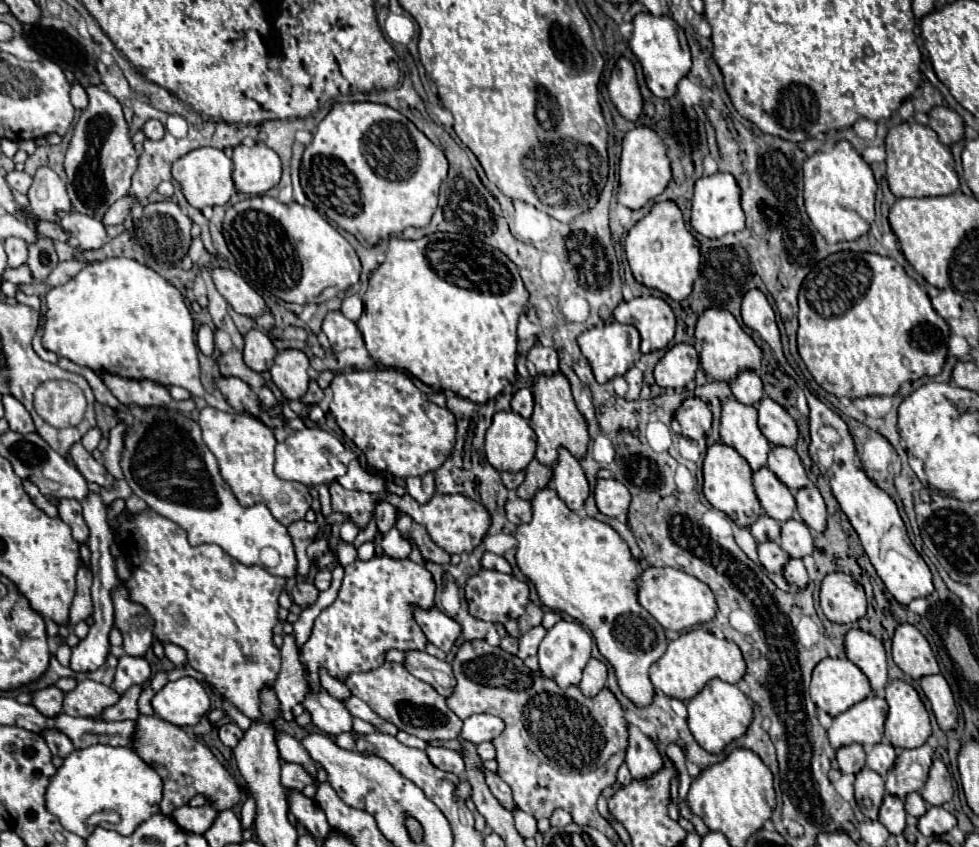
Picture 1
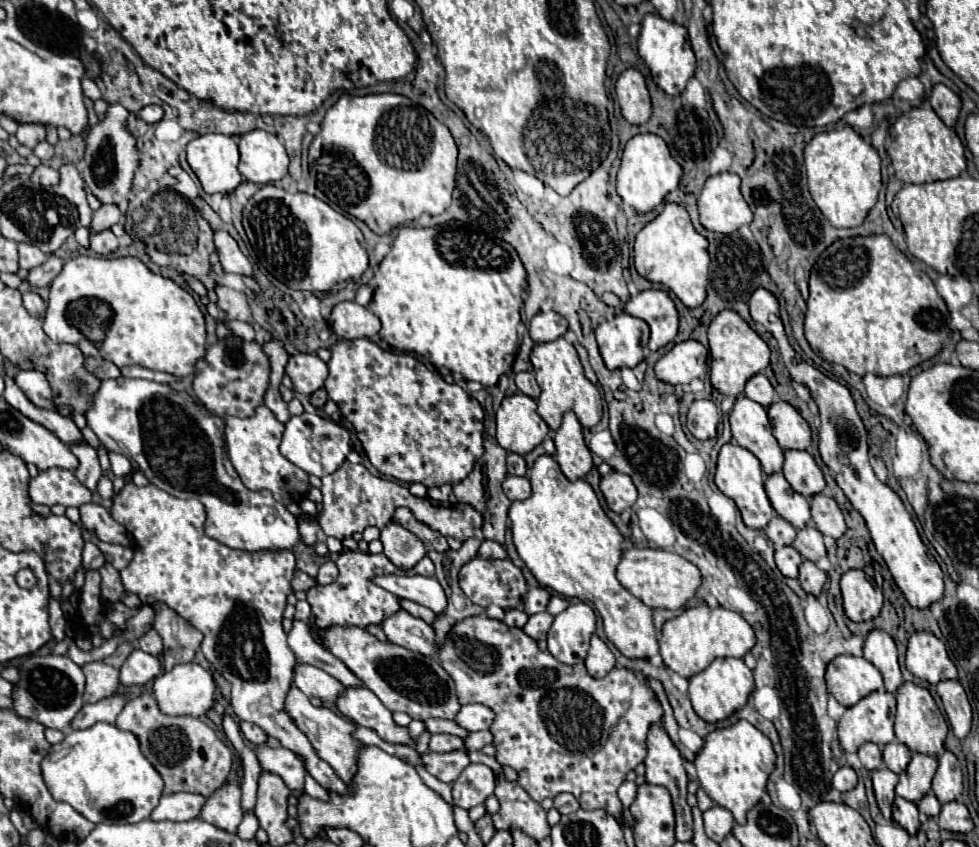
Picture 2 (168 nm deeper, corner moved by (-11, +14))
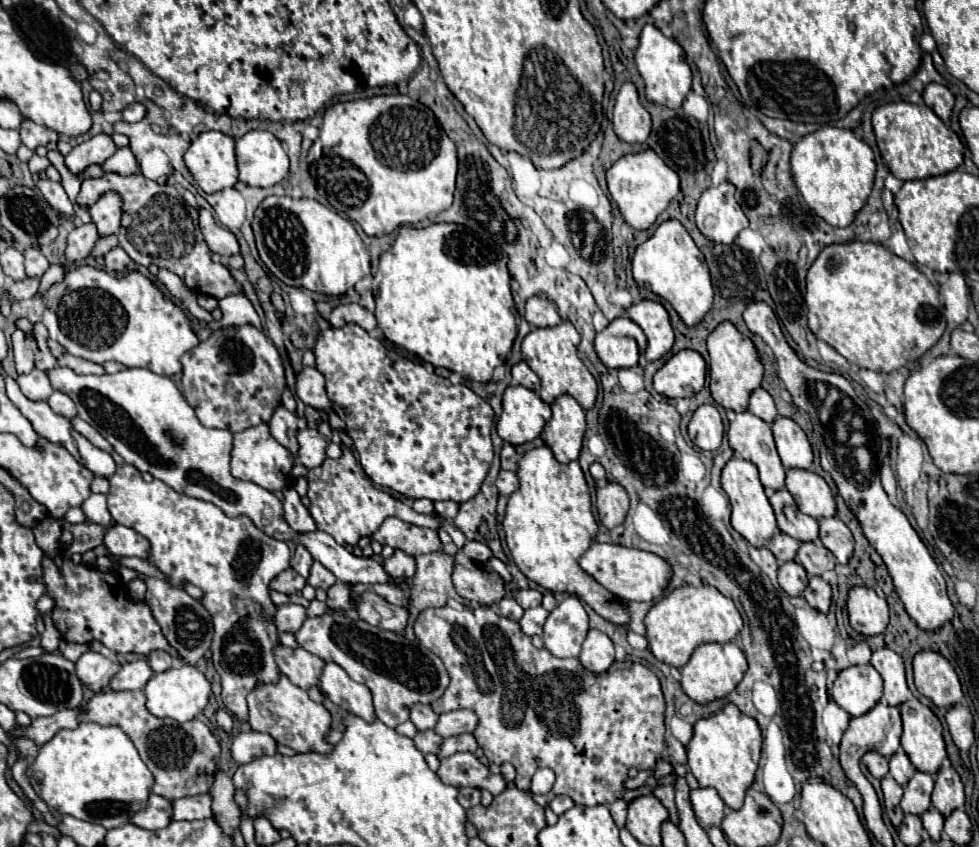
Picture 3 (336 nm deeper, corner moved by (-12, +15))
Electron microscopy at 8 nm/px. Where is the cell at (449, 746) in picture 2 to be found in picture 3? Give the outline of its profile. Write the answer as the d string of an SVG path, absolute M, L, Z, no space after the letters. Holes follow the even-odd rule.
M419 731L413 737L413 741L415 741L415 747L421 753L437 753L439 751L439 743L441 743L441 737L435 731Z

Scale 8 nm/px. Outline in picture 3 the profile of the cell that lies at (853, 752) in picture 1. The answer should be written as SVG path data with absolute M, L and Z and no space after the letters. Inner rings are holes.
M875 751L865 753L865 755L863 755L863 763L867 765L869 773L871 773L875 779L883 779L883 777L887 775L887 771L889 771L889 763L887 763L887 759L885 759L883 755L875 753Z

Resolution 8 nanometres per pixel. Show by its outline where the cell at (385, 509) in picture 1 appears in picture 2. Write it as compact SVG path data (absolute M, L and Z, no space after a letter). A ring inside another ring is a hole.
M390 520L380 530L380 542L384 544L384 554L398 566L398 568L412 568L418 560L426 556L424 542L418 542L414 534L406 528L398 526L398 522Z

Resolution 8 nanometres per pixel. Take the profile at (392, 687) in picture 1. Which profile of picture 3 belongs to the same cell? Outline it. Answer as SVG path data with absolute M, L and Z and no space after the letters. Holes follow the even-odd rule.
M343 615L309 617L295 633L299 647L321 657L323 661L335 661L347 675L369 687L373 695L375 715L387 725L397 727L409 719L409 707L415 703L431 703L443 695L449 685L449 675L443 661L419 643L411 643L399 633L375 629L365 621L353 621Z

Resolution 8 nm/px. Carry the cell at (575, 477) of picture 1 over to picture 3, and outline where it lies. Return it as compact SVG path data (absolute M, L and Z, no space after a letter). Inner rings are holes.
M559 395L551 403L551 419L543 427L545 445L553 447L559 463L569 463L579 457L585 435L585 411L571 395Z

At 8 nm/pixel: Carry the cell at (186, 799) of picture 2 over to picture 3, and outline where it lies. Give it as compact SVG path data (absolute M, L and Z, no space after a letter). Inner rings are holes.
M151 793L147 805L139 809L139 813L135 813L129 823L141 829L163 829L171 823L171 803L165 797Z

